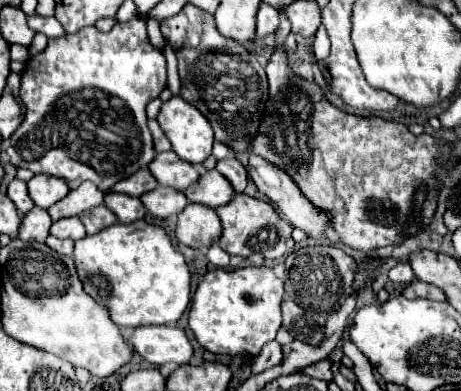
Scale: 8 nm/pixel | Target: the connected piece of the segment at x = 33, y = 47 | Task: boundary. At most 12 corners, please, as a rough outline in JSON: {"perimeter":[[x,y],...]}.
{"perimeter":[[36,33],[28,47],[30,58],[44,50],[48,38]]}

